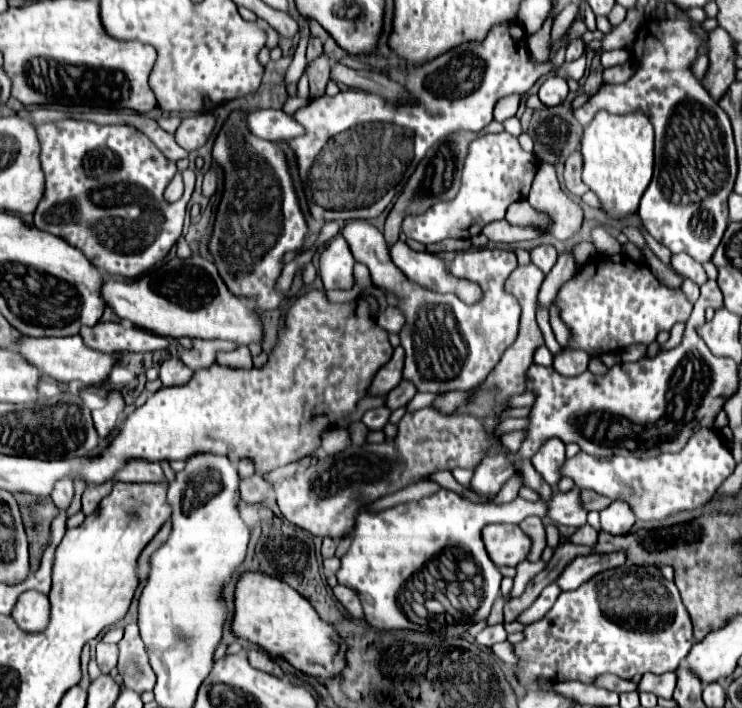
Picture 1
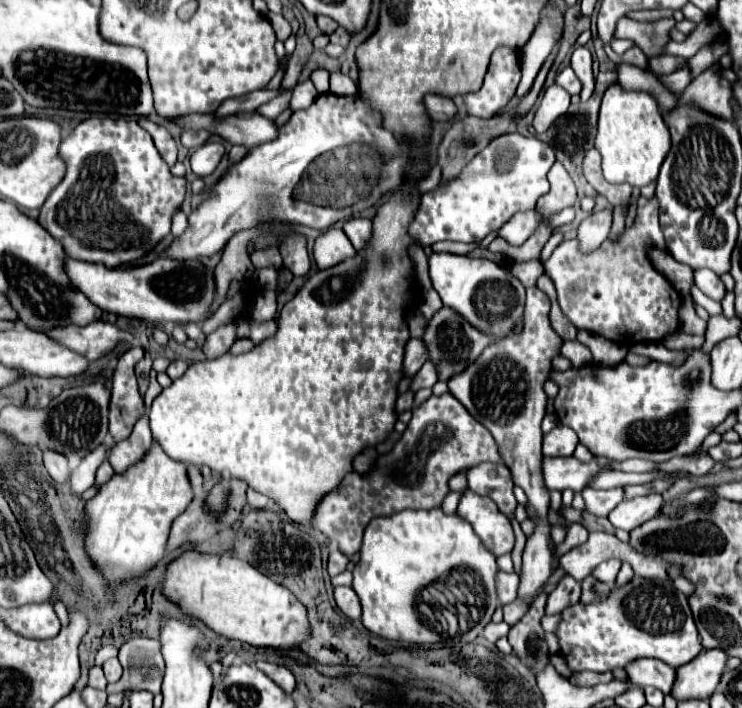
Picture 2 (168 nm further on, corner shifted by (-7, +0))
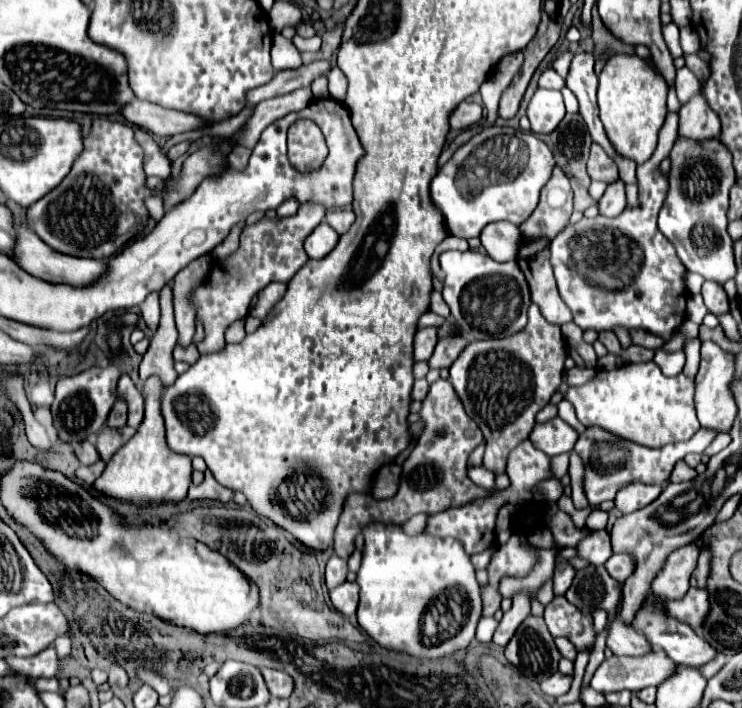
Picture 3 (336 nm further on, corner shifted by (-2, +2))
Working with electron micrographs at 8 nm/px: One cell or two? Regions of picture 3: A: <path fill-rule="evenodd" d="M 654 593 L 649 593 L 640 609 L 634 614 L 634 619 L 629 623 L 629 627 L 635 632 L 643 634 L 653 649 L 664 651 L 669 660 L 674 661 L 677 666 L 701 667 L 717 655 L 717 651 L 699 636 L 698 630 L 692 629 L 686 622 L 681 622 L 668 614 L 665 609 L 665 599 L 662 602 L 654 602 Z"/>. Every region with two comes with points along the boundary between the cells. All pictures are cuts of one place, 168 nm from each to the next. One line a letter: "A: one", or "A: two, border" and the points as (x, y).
A: one

